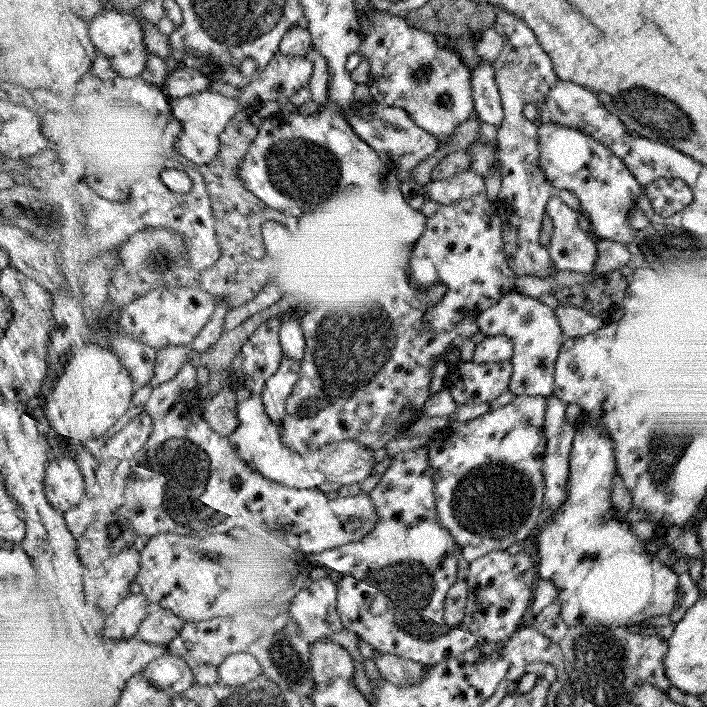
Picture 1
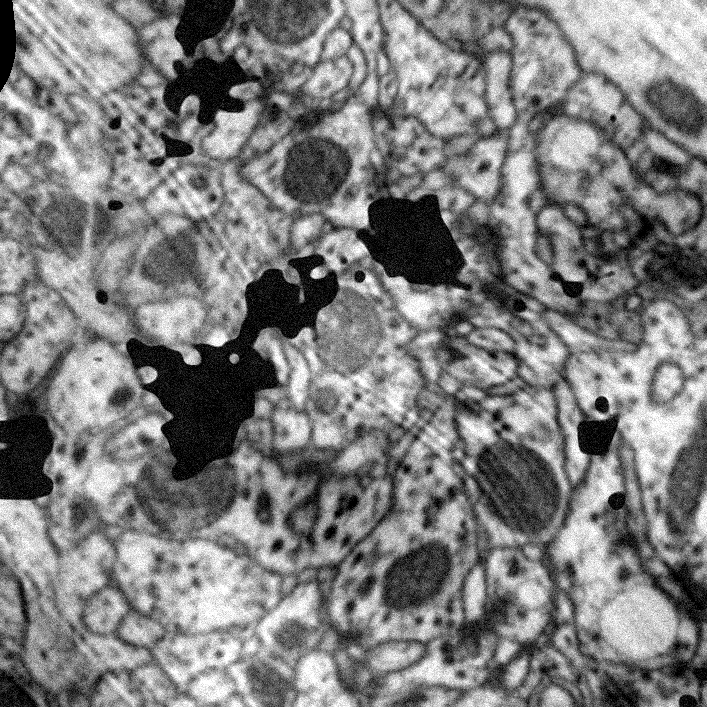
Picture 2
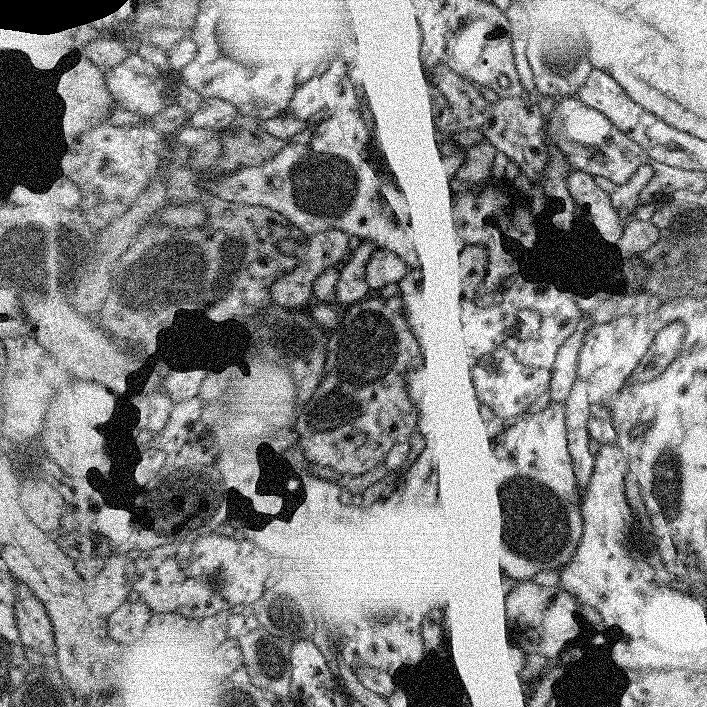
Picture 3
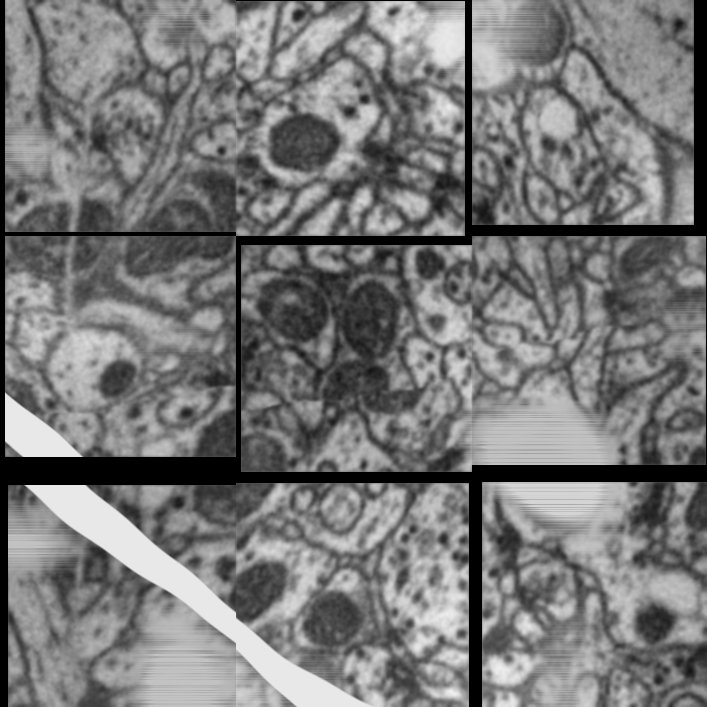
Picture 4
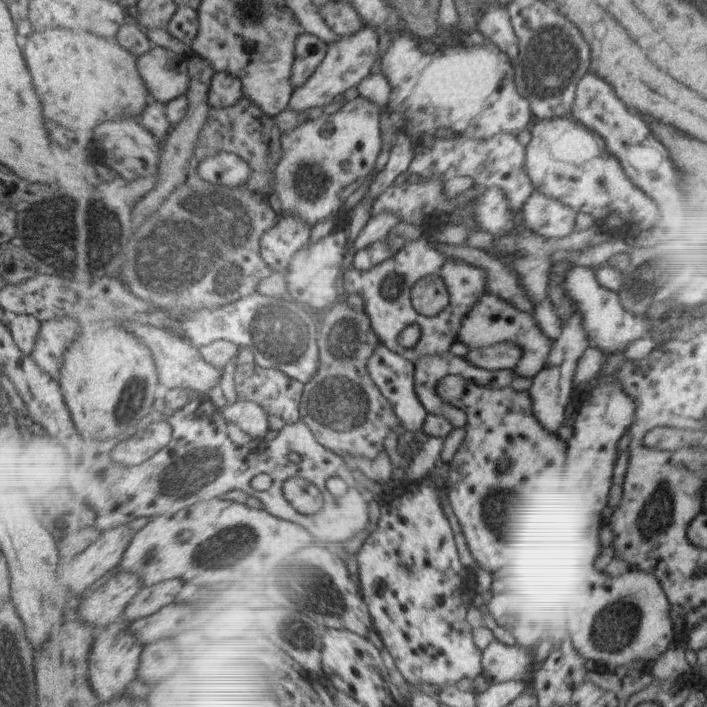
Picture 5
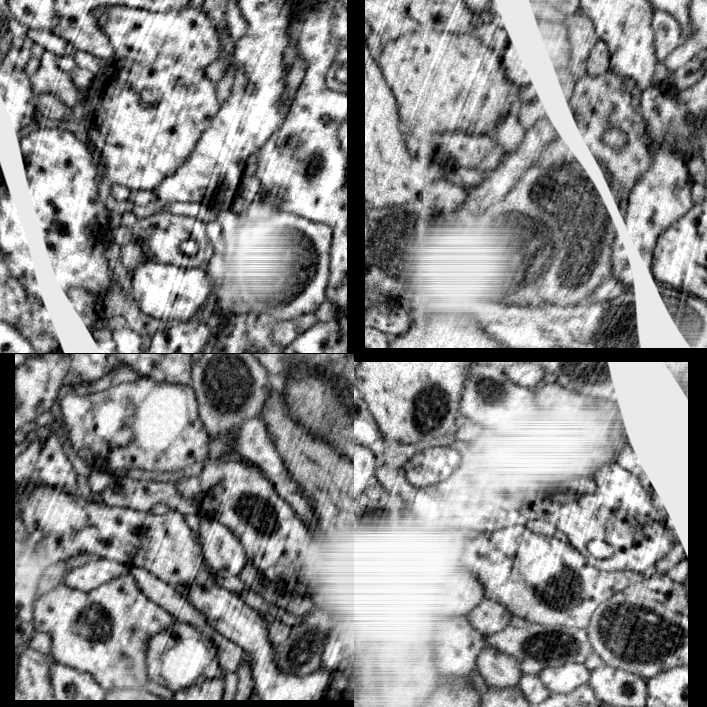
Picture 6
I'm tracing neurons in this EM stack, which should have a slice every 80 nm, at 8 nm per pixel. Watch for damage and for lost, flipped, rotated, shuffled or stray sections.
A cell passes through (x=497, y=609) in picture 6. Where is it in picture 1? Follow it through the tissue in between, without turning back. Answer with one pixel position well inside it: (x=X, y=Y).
(x=161, y=626)

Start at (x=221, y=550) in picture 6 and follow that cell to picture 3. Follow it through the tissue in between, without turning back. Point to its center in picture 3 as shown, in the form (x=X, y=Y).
(x=589, y=194)

